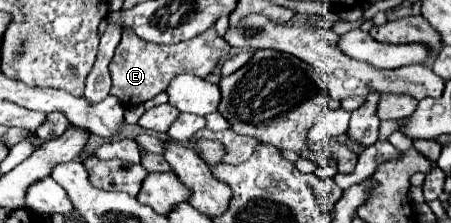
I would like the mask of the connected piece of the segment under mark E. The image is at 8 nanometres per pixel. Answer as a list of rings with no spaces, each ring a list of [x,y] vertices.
[[[124,27],[122,41],[116,47],[114,59],[110,61],[110,75],[112,75],[112,95],[118,97],[122,105],[140,105],[148,99],[156,97],[158,93],[166,91],[172,77],[180,73],[192,73],[196,77],[206,77],[212,73],[216,63],[228,55],[230,45],[222,37],[218,37],[216,29],[210,27],[206,33],[200,33],[198,37],[192,37],[182,43],[174,45],[158,45],[140,39],[130,27]]]

